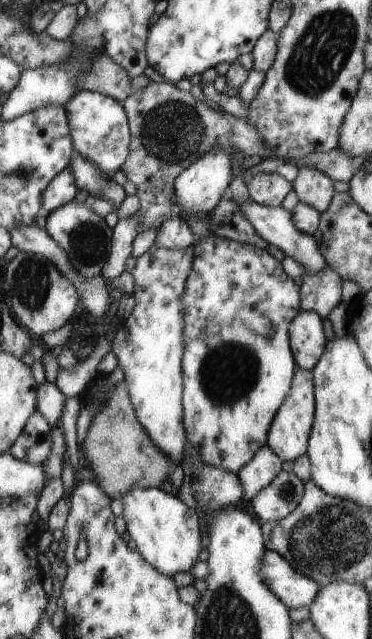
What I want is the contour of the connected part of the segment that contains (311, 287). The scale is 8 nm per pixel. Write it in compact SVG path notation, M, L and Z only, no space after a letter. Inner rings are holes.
M329 264L323 271L311 273L300 280L303 311L315 312L327 318L329 313L342 301L341 286L344 281L337 275L337 270L331 269Z

